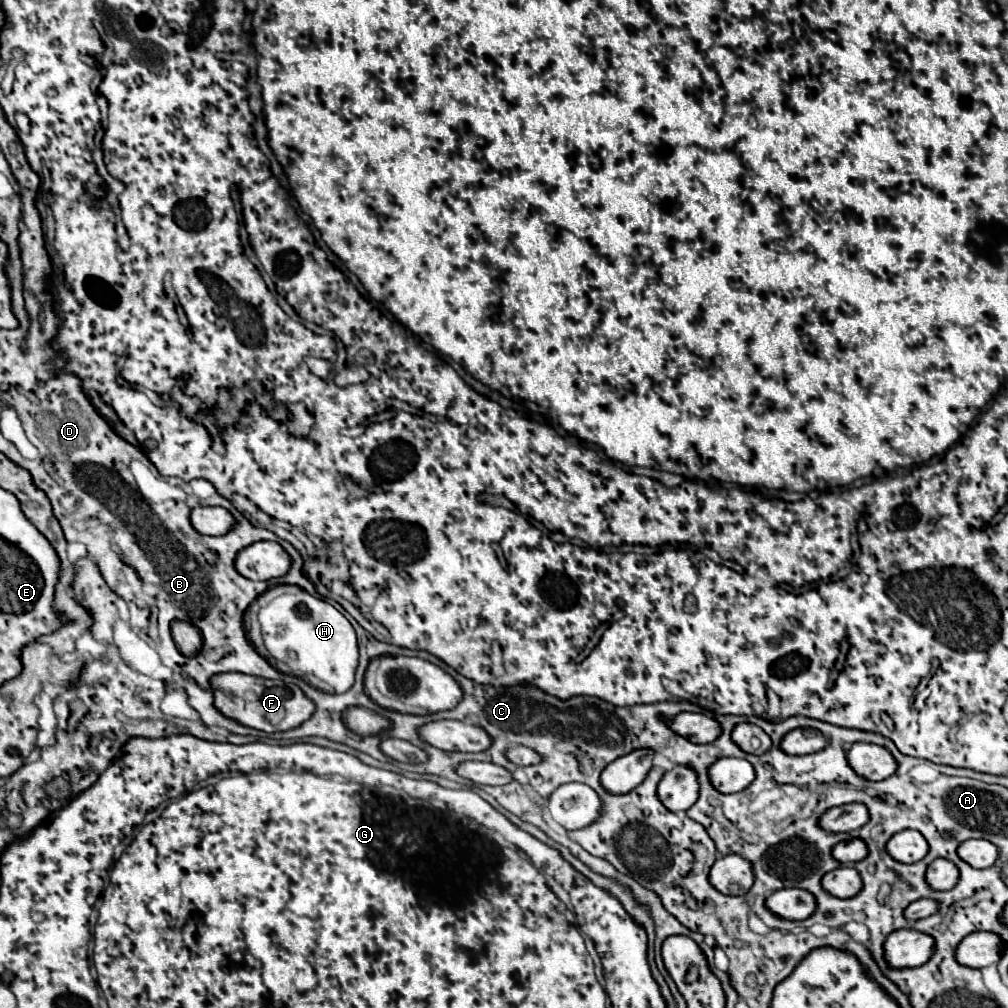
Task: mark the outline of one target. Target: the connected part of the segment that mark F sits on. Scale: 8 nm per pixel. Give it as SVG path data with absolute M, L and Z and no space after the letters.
M227 672L213 676L211 686L215 692L215 706L225 716L267 734L285 732L295 726L301 726L307 718L311 718L311 714L315 714L315 702L307 698L307 694L303 694L297 684L283 684L283 680L265 680L259 676Z

